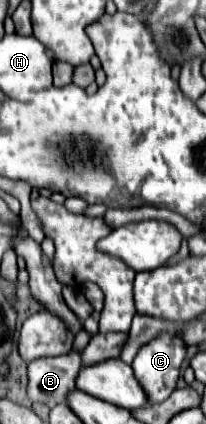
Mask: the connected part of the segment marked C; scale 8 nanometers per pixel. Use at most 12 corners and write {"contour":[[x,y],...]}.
{"contour":[[159,333],[131,367],[149,403],[175,391],[185,355],[181,335]]}

